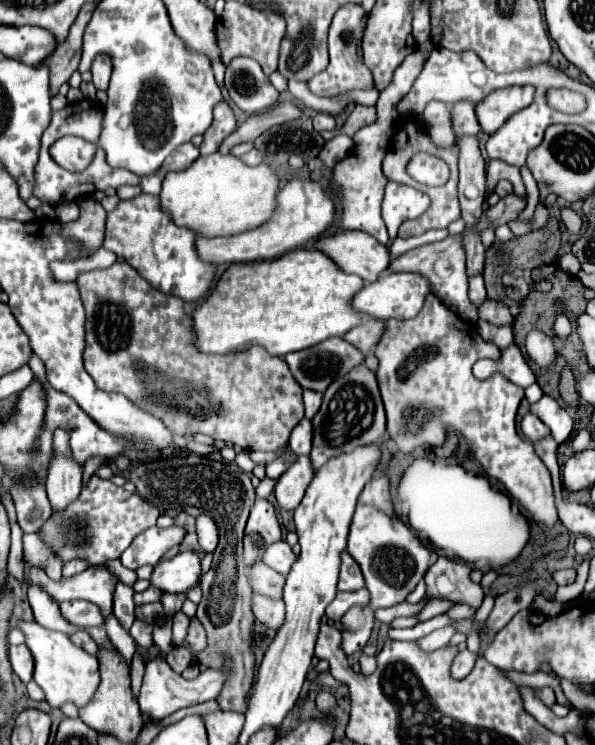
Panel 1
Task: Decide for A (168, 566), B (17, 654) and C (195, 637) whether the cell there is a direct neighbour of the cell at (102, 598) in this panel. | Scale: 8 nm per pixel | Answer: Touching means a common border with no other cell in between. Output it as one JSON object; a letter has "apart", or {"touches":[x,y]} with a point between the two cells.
{"A":"apart","B":"apart","C":"apart"}

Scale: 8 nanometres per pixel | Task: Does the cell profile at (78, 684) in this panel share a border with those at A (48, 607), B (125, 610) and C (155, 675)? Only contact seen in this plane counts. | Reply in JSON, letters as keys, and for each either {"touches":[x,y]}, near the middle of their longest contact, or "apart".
{"A":{"touches":[50,629]},"B":"apart","C":"apart"}

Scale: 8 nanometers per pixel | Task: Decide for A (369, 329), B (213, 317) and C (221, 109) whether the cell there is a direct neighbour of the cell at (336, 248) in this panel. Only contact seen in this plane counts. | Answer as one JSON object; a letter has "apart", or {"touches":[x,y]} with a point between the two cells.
{"A":"apart","B":{"touches":[336,265]},"C":"apart"}

